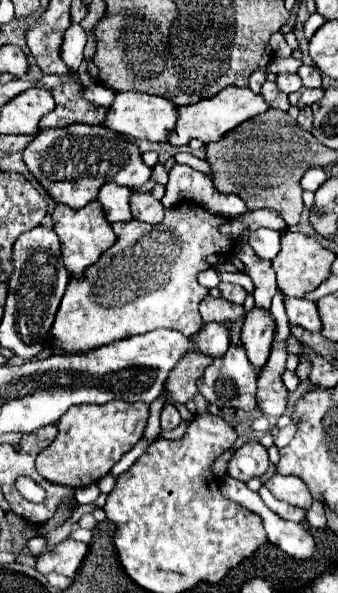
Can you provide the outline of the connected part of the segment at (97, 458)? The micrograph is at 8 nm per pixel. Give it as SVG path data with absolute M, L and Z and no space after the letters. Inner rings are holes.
M113 400L109 404L79 404L69 408L65 416L57 422L59 434L57 438L39 452L37 456L37 472L55 482L65 484L71 488L83 488L105 474L111 472L111 468L121 460L123 454L127 454L143 436L145 424L149 418L149 404L145 402L133 402L125 404L121 400Z

